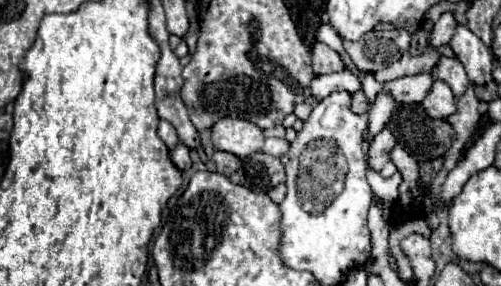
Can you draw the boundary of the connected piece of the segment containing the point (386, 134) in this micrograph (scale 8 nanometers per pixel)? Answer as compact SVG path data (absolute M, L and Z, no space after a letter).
M386 127L384 131L380 131L380 133L374 137L372 145L370 145L370 153L368 153L368 155L370 155L370 159L368 159L370 169L380 171L380 169L384 167L384 163L390 159L390 151L392 151L394 145L396 145L396 139L392 137L390 129Z

